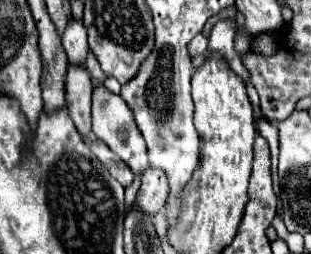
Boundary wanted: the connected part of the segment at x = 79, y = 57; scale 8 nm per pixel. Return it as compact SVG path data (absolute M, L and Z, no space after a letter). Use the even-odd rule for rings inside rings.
M76 18L68 20L68 28L62 34L62 44L68 54L70 64L84 64L88 42L86 42L86 28L82 20L76 20Z

